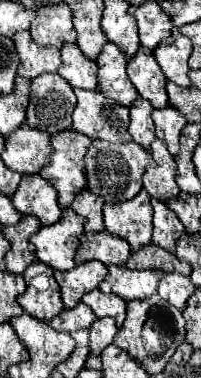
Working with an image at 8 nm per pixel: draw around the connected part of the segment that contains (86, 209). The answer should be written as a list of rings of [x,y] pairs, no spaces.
[[[83,189],[75,201],[73,201],[73,211],[77,215],[81,215],[85,219],[85,233],[97,233],[97,231],[105,231],[103,225],[103,199],[99,199],[97,195],[93,195],[91,191]]]

